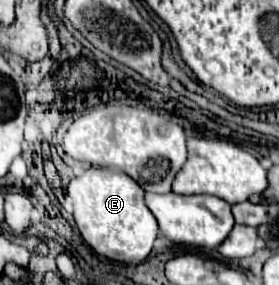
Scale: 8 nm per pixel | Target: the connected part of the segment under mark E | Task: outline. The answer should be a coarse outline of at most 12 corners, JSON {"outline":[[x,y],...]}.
{"outline":[[127,173],[71,179],[73,217],[97,255],[141,263],[159,225]]}

